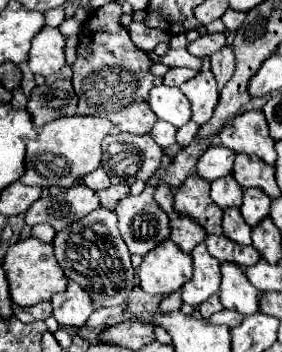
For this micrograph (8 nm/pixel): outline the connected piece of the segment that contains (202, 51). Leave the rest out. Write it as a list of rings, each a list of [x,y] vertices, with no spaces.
[[[207,34],[207,36],[201,36],[199,40],[191,42],[187,46],[187,50],[193,54],[193,56],[211,56],[213,52],[217,52],[219,48],[227,46],[227,36],[225,34]]]

